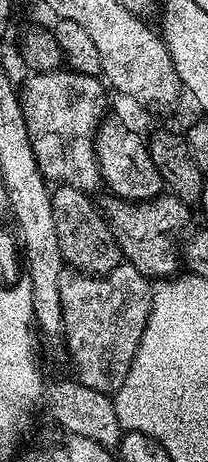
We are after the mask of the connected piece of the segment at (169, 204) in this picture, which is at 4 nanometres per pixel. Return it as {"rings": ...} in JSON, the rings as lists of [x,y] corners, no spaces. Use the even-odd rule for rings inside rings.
{"rings":[[[113,195],[107,198],[106,202],[101,202],[100,212],[106,218],[106,226],[112,231],[116,243],[122,248],[123,258],[147,279],[175,276],[180,269],[180,242],[191,228],[191,206],[173,195],[154,197],[151,201],[125,201]]]}

